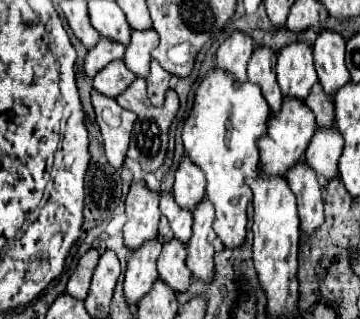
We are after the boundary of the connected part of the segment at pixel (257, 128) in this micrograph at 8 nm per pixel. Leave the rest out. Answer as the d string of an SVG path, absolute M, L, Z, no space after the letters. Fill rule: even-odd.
M215 68L197 88L193 110L183 126L185 152L207 178L207 200L215 206L217 214L213 228L223 246L229 250L239 248L245 242L247 204L253 198L245 180L259 176L257 140L267 134L269 114L269 106L255 84L245 82L235 88L235 80L227 72Z

